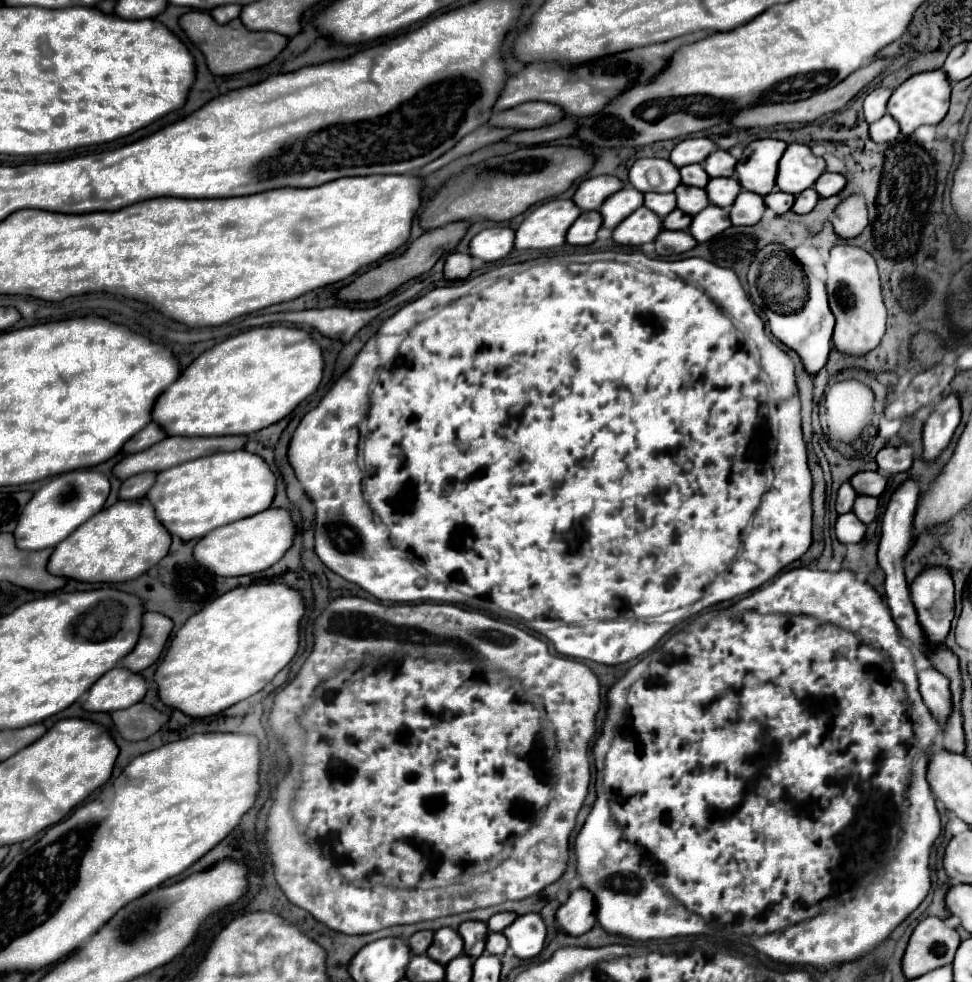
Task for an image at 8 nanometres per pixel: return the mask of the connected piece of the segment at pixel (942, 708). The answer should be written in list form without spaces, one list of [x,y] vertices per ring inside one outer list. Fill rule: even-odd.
[[[928,668],[918,672],[920,682],[920,694],[924,698],[924,704],[932,712],[932,716],[938,720],[938,724],[944,728],[946,720],[950,718],[950,680],[942,676],[938,670]]]

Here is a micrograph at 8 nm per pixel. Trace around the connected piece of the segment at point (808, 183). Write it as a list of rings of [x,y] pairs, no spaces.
[[[790,144],[778,166],[776,188],[794,196],[806,188],[812,188],[814,180],[818,180],[826,168],[824,158],[814,156],[806,144]]]

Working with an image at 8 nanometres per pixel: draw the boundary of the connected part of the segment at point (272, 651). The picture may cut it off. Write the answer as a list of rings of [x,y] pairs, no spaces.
[[[252,584],[218,596],[218,600],[212,600],[204,610],[190,616],[170,642],[154,674],[158,698],[168,708],[192,718],[208,718],[246,700],[260,692],[294,658],[298,650],[298,622],[302,616],[302,596],[284,584]]]

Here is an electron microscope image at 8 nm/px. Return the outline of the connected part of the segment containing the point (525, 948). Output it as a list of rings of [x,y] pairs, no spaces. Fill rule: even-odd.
[[[524,914],[518,916],[510,928],[504,928],[504,936],[508,938],[514,956],[528,960],[538,956],[544,948],[546,924],[540,914]]]

